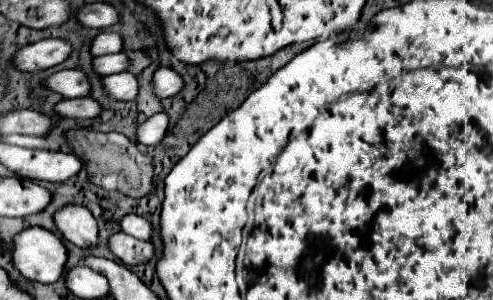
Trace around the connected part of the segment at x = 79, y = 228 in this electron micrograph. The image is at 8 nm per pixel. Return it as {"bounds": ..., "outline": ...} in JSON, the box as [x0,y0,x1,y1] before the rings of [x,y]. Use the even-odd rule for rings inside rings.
{"bounds":[53,204,97,248],"outline":[[[65,204],[53,214],[55,228],[61,236],[79,248],[97,244],[97,222],[93,214],[81,204]]]}

